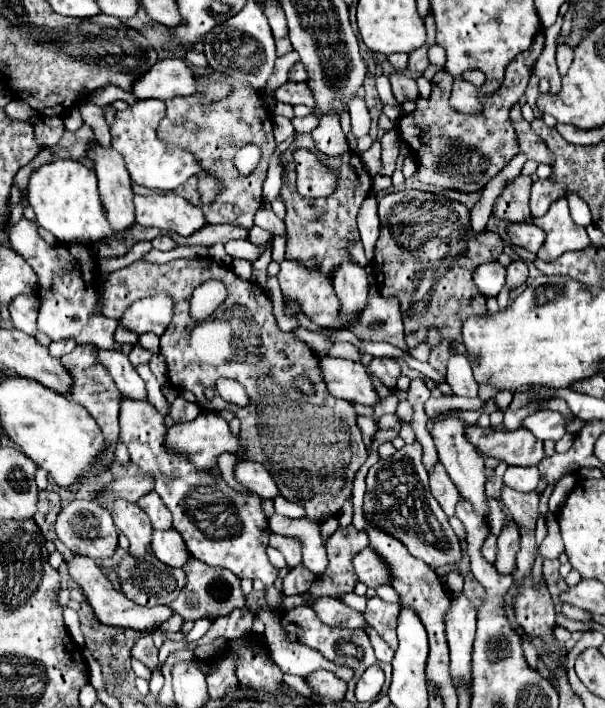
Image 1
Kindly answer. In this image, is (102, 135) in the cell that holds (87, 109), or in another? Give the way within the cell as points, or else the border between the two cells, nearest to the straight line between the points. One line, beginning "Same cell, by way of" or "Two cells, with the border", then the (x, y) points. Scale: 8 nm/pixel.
Same cell, by way of (96, 122)

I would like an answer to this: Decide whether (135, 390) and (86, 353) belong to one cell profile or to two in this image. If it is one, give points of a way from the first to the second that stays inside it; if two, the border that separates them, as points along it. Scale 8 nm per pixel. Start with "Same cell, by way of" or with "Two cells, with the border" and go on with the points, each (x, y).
Two cells, with the border (99, 350), (100, 362), (106, 367), (106, 370), (108, 370), (108, 372), (112, 375), (113, 381), (117, 384), (118, 390), (120, 390), (123, 398)

